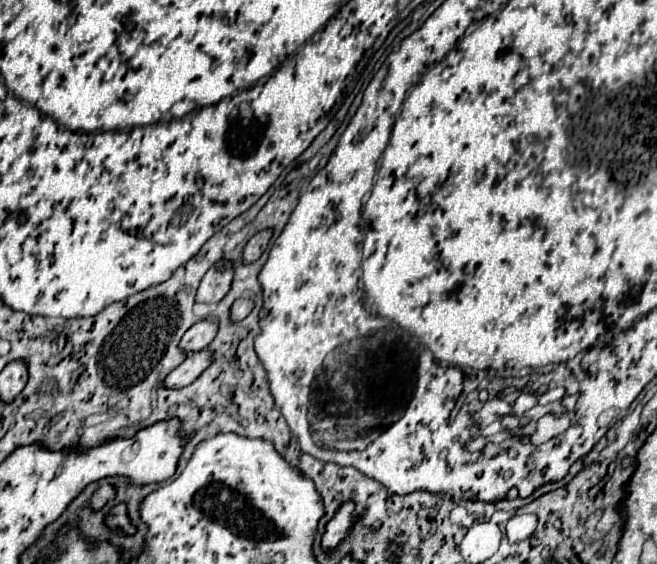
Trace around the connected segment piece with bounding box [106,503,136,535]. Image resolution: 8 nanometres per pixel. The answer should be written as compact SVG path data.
M124 503L116 505L116 507L110 511L110 515L106 517L106 523L112 525L112 527L124 529L128 535L136 533L136 529L130 525L130 519L128 519L128 515L126 515L126 505L124 505Z

